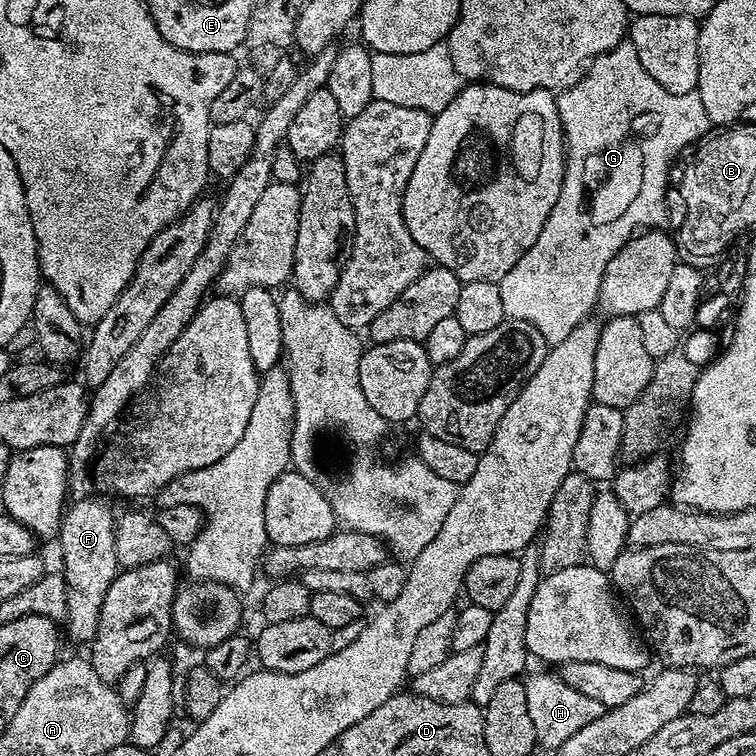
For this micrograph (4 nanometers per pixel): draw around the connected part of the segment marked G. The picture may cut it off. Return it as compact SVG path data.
M627 38L621 40L614 50L610 50L592 61L576 83L563 89L556 96L556 105L560 123L564 125L564 143L566 145L562 190L558 194L558 202L554 202L554 210L550 210L550 218L546 218L546 226L542 226L542 234L538 234L534 246L530 246L530 250L526 250L526 254L522 254L522 258L518 258L518 262L510 270L510 274L506 274L498 282L502 290L502 310L505 317L510 320L530 322L530 326L534 326L534 330L538 330L538 334L542 334L542 338L550 346L558 342L566 342L566 338L570 338L570 330L574 330L581 322L593 315L592 308L594 312L600 298L602 278L606 274L606 266L610 262L610 258L614 258L614 254L618 254L618 250L622 250L622 246L626 246L626 242L637 235L641 226L663 225L660 223L664 220L664 195L668 192L668 171L672 168L672 159L683 148L691 149L697 142L705 139L710 132L710 121L706 114L706 106L702 106L702 98L695 91L686 94L670 94L666 90L662 90L662 86L658 86L658 82L654 82L654 78L650 78L650 74L646 74L642 62L638 62L638 50L634 50L631 40Z

